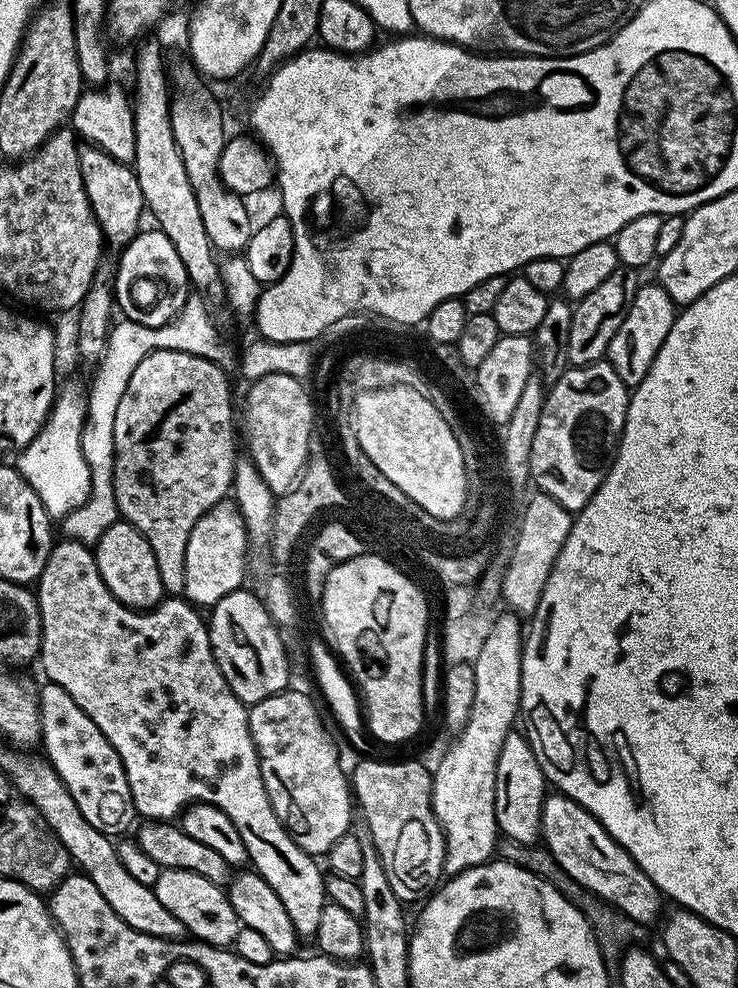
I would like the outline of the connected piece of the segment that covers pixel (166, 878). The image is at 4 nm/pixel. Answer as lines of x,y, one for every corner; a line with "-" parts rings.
165,868
157,876
154,885
158,902
182,922
185,933
204,944
213,944
216,948
227,948
235,945
241,930
241,922
234,906
228,901
228,893
221,885
194,874
194,870
174,870

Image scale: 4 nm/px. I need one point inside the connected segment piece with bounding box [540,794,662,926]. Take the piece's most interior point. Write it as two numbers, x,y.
583,848

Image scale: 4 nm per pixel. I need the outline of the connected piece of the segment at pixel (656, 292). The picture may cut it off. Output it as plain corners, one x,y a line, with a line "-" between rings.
641,283
637,288
634,302
630,302
630,310
622,326
618,326
618,334
614,334
608,347
607,363
611,364
618,378
622,378
622,382
629,386
640,384
642,378
646,378
658,350
662,350
662,342
666,342
666,334
670,334
670,326
674,326
678,315
678,306
670,298
670,294
666,294
666,290
659,283
651,283

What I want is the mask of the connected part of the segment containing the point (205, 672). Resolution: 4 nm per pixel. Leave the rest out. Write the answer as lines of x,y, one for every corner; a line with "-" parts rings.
64,538
61,541
61,544
60,541
53,543
52,551
48,553
48,561
40,575
38,591
36,592
36,601
40,607
40,621
42,622
38,664
44,667
44,672
48,675
47,679
51,683
62,686
62,690
66,690
66,694
70,694
70,698
74,698
74,702
78,702
80,709
92,719
94,726
98,726
98,730
102,730
102,734
106,734
110,746
114,746
114,750
126,770
126,778
130,782
130,794
136,807
137,817
144,820
175,821
188,805
199,803
213,804
215,808
222,810
222,814
226,814
226,818
230,818
230,822
234,822
238,834
242,834
242,842
248,851
251,867
268,883
270,890
274,890
274,894
278,894
278,898
282,898
282,906
286,906
286,914
290,914
290,922
294,922
297,937
315,937
318,921
326,903
325,873
320,873
320,868
316,865
319,864
317,857
306,854
306,850
302,850
302,846
298,846
298,842
294,842
294,838
290,838
290,834
282,826
278,814
274,814
274,806
270,802
270,798
266,794
266,786
262,782
260,759
250,734
248,708
236,697
234,690
230,690
226,678
222,678
222,670
218,670
218,662
214,658
210,646
205,617
200,617
196,613
199,611
184,598
165,598
156,607
147,610
127,608
125,604
118,602
118,598
114,598
114,594
110,594
106,582
102,582
102,574
98,574
93,549
87,544
79,544
76,540

